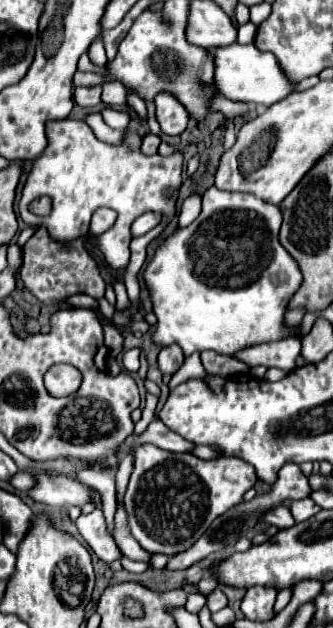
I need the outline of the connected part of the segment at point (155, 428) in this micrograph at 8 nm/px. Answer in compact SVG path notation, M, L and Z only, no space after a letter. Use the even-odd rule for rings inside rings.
M154 419L140 437L130 435L126 439L126 443L120 447L120 455L124 455L130 447L138 447L142 443L152 443L152 445L156 445L160 449L174 451L174 453L192 453L192 449L194 449L194 443L190 443L184 437L180 437L178 433L170 431L160 419Z

